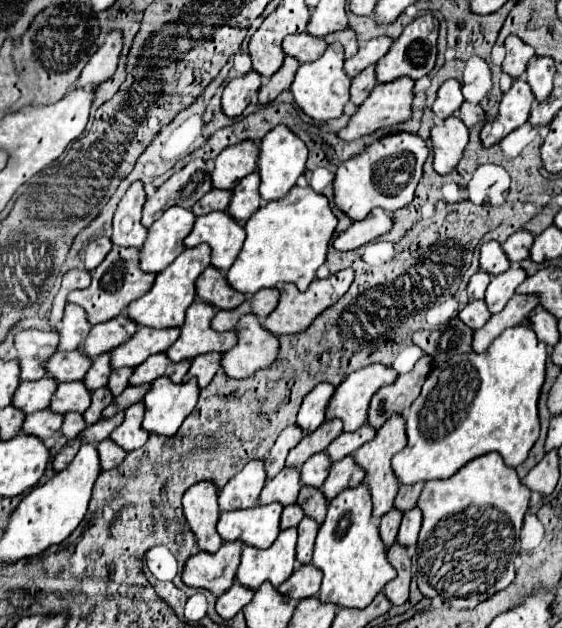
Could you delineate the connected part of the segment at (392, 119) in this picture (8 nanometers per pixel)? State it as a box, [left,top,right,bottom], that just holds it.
[338,77,414,141]

